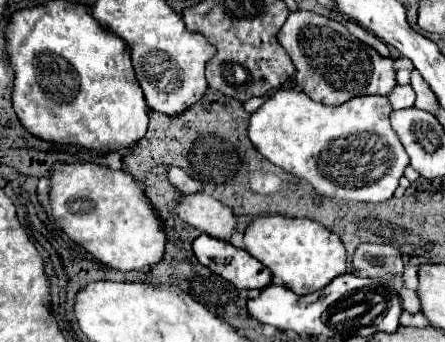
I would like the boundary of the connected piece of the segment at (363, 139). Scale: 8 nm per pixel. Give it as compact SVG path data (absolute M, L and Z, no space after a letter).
M279 89L271 95L253 115L249 123L249 139L257 151L273 165L309 181L317 193L337 197L345 201L371 201L379 203L389 199L405 169L409 167L409 155L405 153L397 133L389 125L393 107L383 95L353 97L341 105L323 105L297 89Z

